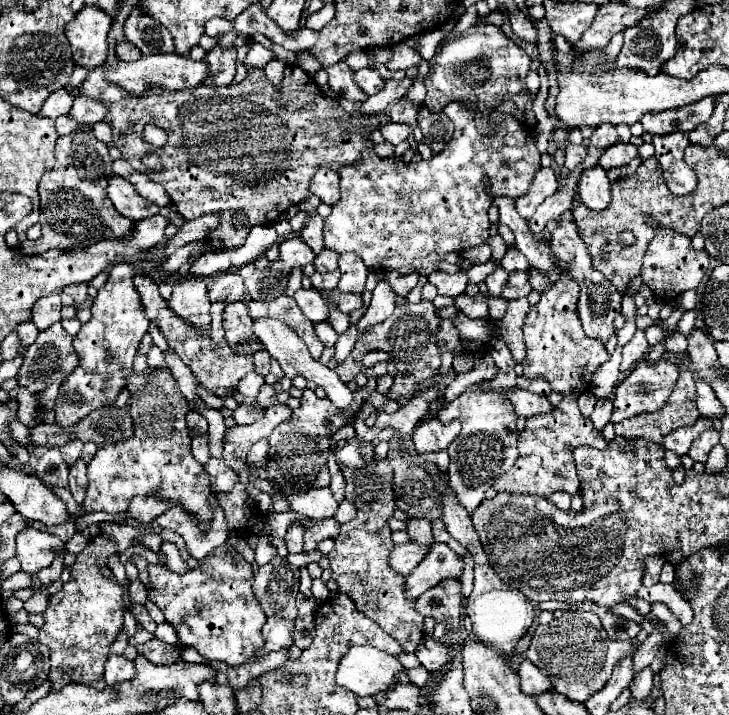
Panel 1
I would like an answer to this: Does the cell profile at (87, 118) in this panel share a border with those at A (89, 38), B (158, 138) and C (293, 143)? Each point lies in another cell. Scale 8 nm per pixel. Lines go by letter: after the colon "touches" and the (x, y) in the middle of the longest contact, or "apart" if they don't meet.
A: apart
B: apart
C: touches (97, 101)

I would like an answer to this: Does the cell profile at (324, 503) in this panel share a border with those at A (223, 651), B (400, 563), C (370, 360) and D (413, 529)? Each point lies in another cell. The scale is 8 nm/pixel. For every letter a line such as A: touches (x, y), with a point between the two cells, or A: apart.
A: apart
B: apart
C: apart
D: apart

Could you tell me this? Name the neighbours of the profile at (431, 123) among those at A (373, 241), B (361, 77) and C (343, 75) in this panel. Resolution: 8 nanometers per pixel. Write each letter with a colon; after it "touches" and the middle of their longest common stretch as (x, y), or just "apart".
A: touches (452, 135)
B: apart
C: apart

